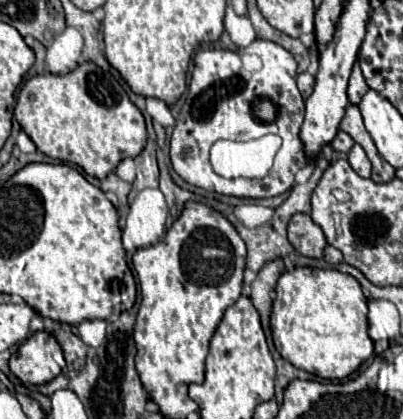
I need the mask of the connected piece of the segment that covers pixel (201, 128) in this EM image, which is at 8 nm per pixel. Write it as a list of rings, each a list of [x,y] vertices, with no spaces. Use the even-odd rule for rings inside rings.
[[[256,39],[244,51],[202,49],[194,55],[194,71],[186,101],[180,109],[176,127],[170,137],[170,159],[174,171],[190,185],[234,197],[274,197],[282,195],[294,185],[294,175],[306,165],[302,141],[298,137],[304,119],[304,101],[296,87],[296,61],[280,45]],[[254,53],[262,59],[262,69],[250,73],[242,67],[242,55]],[[266,133],[278,133],[282,147],[274,157],[274,165],[260,181],[254,179],[224,179],[210,167],[208,151],[218,139],[246,141]]]

